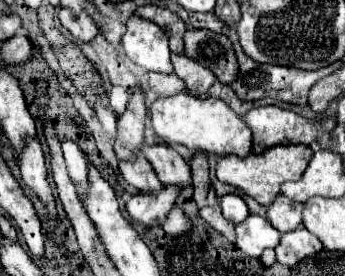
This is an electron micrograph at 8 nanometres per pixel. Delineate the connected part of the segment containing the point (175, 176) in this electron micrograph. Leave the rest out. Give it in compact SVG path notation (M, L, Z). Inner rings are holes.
M144 144L142 154L148 158L148 162L152 164L154 172L158 174L164 186L186 188L192 184L190 166L182 160L182 156L174 148L168 148L164 144L158 144L158 146Z

